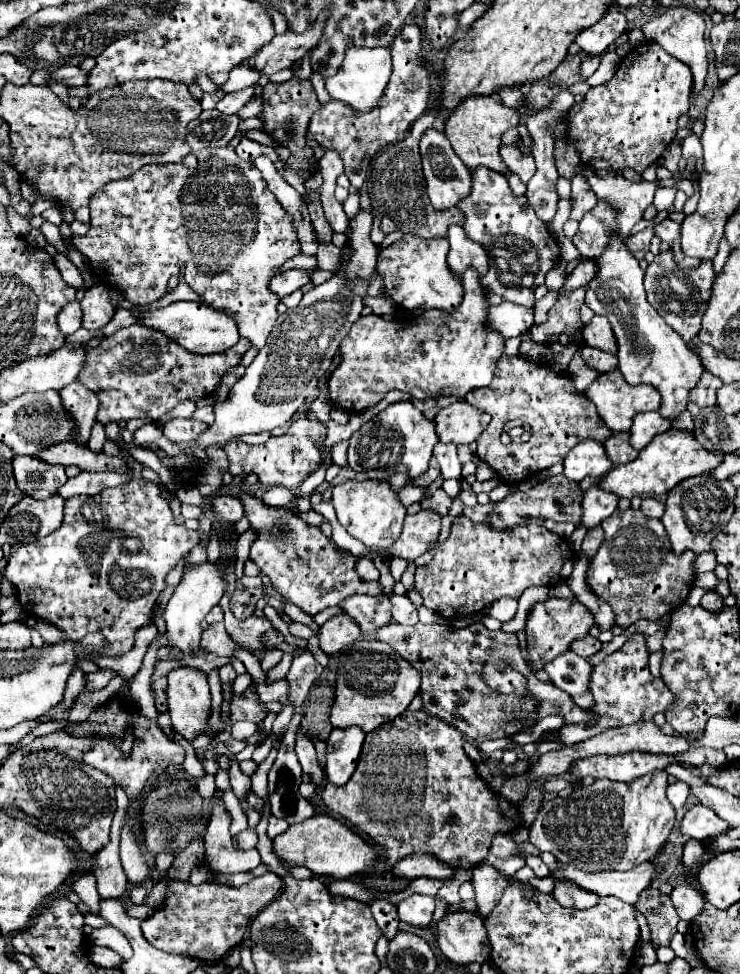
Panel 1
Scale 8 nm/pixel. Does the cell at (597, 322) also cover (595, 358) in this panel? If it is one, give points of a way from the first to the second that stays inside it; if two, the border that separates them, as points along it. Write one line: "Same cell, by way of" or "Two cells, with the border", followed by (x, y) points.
Two cells, with the border (586, 344), (597, 349), (601, 349), (601, 351), (606, 351), (610, 354), (616, 354)

